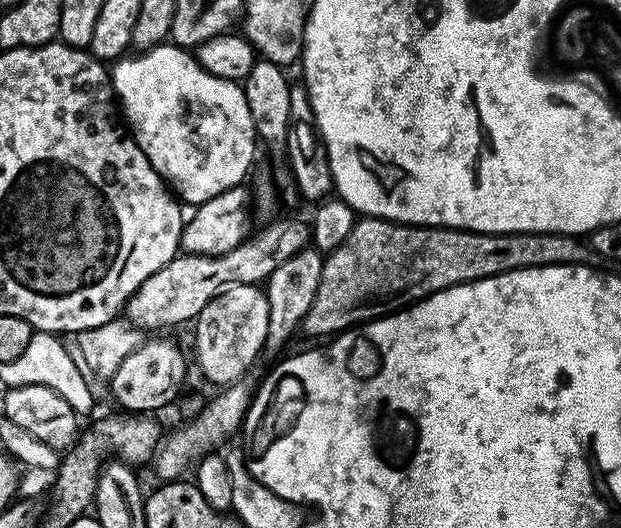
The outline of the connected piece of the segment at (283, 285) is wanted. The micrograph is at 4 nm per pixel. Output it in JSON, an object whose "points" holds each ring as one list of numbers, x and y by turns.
{"points":[[306,245,301,251,295,253,294,256,287,257,287,261,283,261,276,268,267,280,269,288,265,291,264,309,267,313,267,333,265,334,264,350,281,351,285,347,285,342,292,337,293,334,298,334,303,317,307,317,307,313,311,309,311,301,315,301,315,289,319,289,319,281,323,273,323,265,325,264,322,252,318,251,312,245]]}

